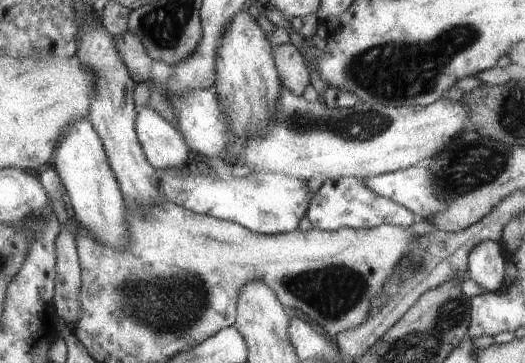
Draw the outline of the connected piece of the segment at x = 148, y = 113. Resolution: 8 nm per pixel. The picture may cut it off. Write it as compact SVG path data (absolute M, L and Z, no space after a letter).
M150 106L139 108L136 131L152 166L185 170L191 148L179 129Z

